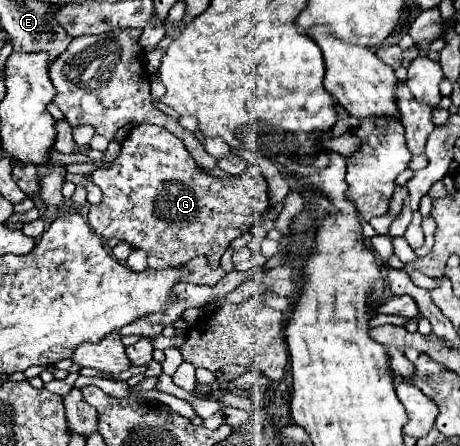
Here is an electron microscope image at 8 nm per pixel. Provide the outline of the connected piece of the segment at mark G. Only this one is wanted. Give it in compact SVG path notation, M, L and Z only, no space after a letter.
M149 123L133 127L121 143L119 157L109 167L93 171L91 177L103 193L103 201L89 207L89 225L103 239L117 237L135 249L143 249L147 253L147 267L151 269L181 265L199 255L205 255L209 265L219 265L219 259L231 241L259 223L269 209L267 181L257 165L247 167L247 171L237 177L213 177L193 161L181 139L163 127Z

